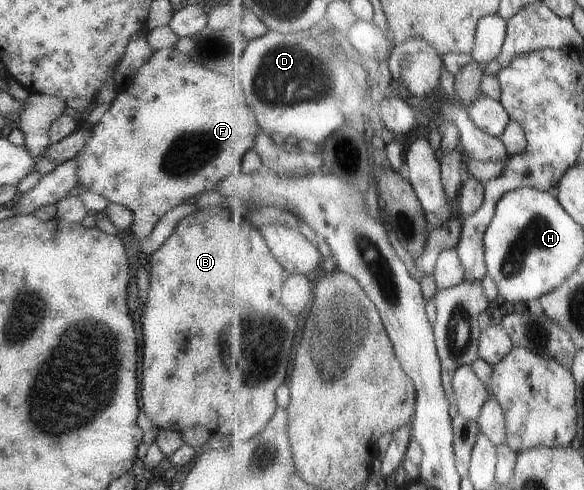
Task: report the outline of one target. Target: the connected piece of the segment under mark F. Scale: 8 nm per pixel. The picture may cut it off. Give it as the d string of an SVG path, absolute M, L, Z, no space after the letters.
M174 47L152 51L147 58L147 62L143 62L141 66L135 70L133 78L131 78L129 82L125 82L118 90L111 105L105 110L99 122L93 124L91 134L87 136L83 148L79 148L79 152L71 158L71 160L77 162L77 166L75 166L75 176L78 179L78 188L86 189L103 196L108 204L116 203L131 210L132 224L130 225L130 229L133 235L135 235L139 241L147 238L153 231L155 222L157 222L163 214L171 210L171 208L184 202L194 200L201 192L204 192L204 190L214 189L215 184L217 184L221 178L227 176L227 174L243 173L245 154L255 149L256 140L263 131L259 122L257 122L256 113L253 111L253 108L247 104L247 94L241 82L241 78L239 78L239 82L233 82L232 77L227 77L225 74L203 68L200 64L191 61L186 55L179 54Z

